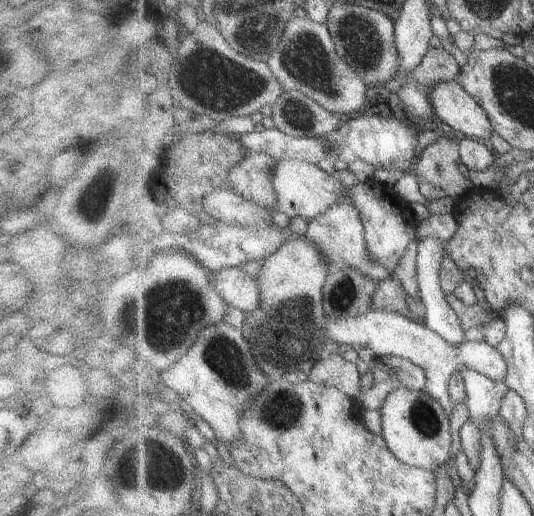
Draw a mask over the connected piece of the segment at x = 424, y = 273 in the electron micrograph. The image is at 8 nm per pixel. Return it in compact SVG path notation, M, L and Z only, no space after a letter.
M426 238L421 241L417 261L419 288L421 298L423 299L424 304L426 304L427 326L431 330L434 330L436 334L440 334L444 340L448 340L450 344L460 346L460 344L466 342L466 331L462 328L460 318L458 317L456 310L454 310L451 303L448 301L448 296L442 285L441 271L442 266L444 266L444 256L446 256L446 252L447 244L444 244L444 242L438 240L438 238Z

